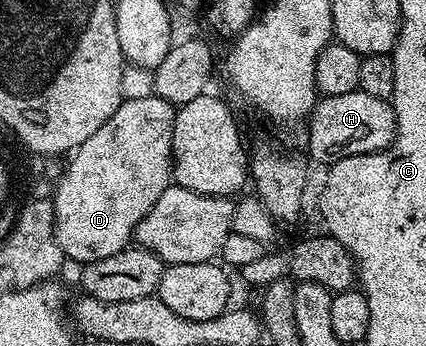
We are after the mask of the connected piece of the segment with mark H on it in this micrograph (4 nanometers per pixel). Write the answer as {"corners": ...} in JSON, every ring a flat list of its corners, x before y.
{"corners":[[360,91,322,96,310,111,309,124,310,137,306,140,310,147,309,159,329,166,340,158,382,152,390,147,394,140,394,105,389,100,372,98,372,94]]}

